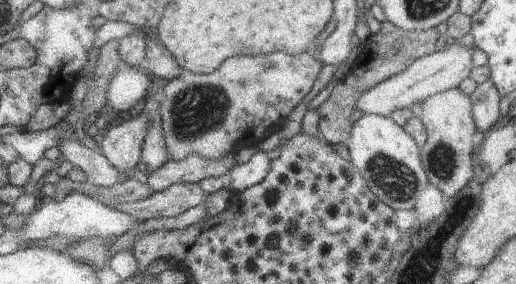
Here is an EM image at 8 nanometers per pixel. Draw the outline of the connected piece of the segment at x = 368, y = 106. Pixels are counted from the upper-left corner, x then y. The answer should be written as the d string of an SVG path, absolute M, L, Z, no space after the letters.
M450 41L441 50L415 60L399 76L393 76L393 78L374 86L369 92L362 94L355 103L356 110L363 112L364 115L373 114L389 118L401 108L417 109L416 105L417 107L422 105L429 97L459 88L463 84L463 80L467 80L471 76L473 68L475 68L473 52L475 52L475 45L472 48L465 48L465 46L459 46L456 41Z

